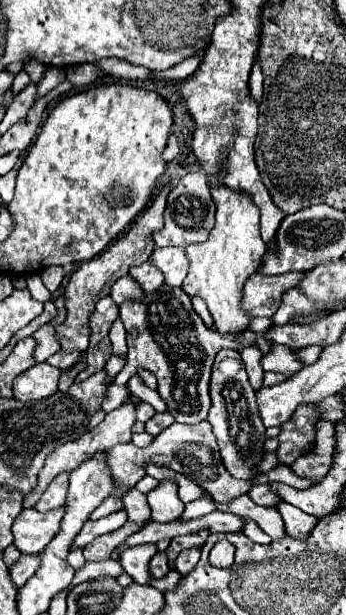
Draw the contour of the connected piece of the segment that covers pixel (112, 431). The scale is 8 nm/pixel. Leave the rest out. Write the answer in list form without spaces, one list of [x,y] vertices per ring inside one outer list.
[[[132,401],[124,403],[124,405],[118,407],[116,411],[108,413],[108,415],[104,417],[104,421],[102,421],[100,425],[96,425],[92,431],[88,431],[86,435],[82,435],[82,437],[78,437],[78,439],[74,439],[74,441],[68,441],[68,443],[56,447],[56,451],[52,451],[52,455],[48,455],[46,465],[42,467],[42,471],[40,471],[40,475],[38,475],[38,485],[36,485],[36,489],[24,499],[24,507],[34,507],[34,505],[40,501],[42,493],[46,491],[46,487],[50,485],[50,481],[52,481],[56,475],[60,475],[60,473],[72,473],[72,471],[78,469],[84,461],[92,459],[96,453],[106,453],[106,451],[110,451],[110,449],[112,449],[114,445],[118,445],[118,443],[130,443],[130,441],[132,441],[132,425],[134,425],[134,421],[136,421],[136,411],[134,411],[134,407],[136,407],[136,405],[134,405]]]

